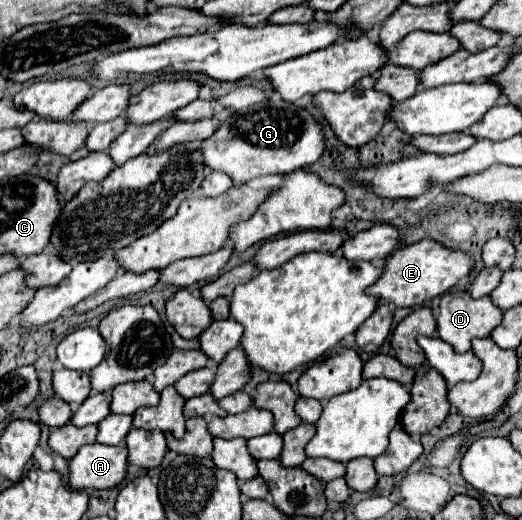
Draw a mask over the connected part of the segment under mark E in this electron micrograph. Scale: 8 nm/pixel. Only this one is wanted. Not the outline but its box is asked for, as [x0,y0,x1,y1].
[365,240,473,308]

